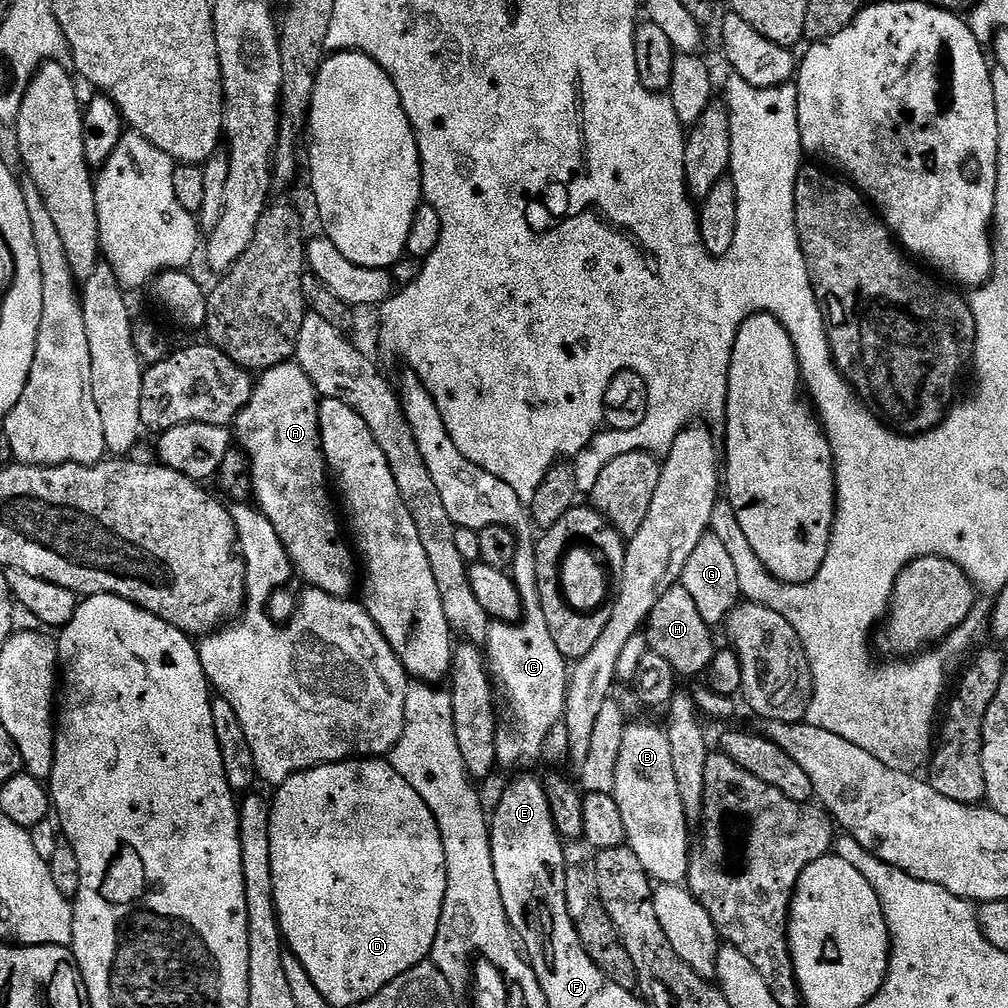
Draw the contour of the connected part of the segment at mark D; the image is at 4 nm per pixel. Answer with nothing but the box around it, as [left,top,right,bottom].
[268,760,448,998]

